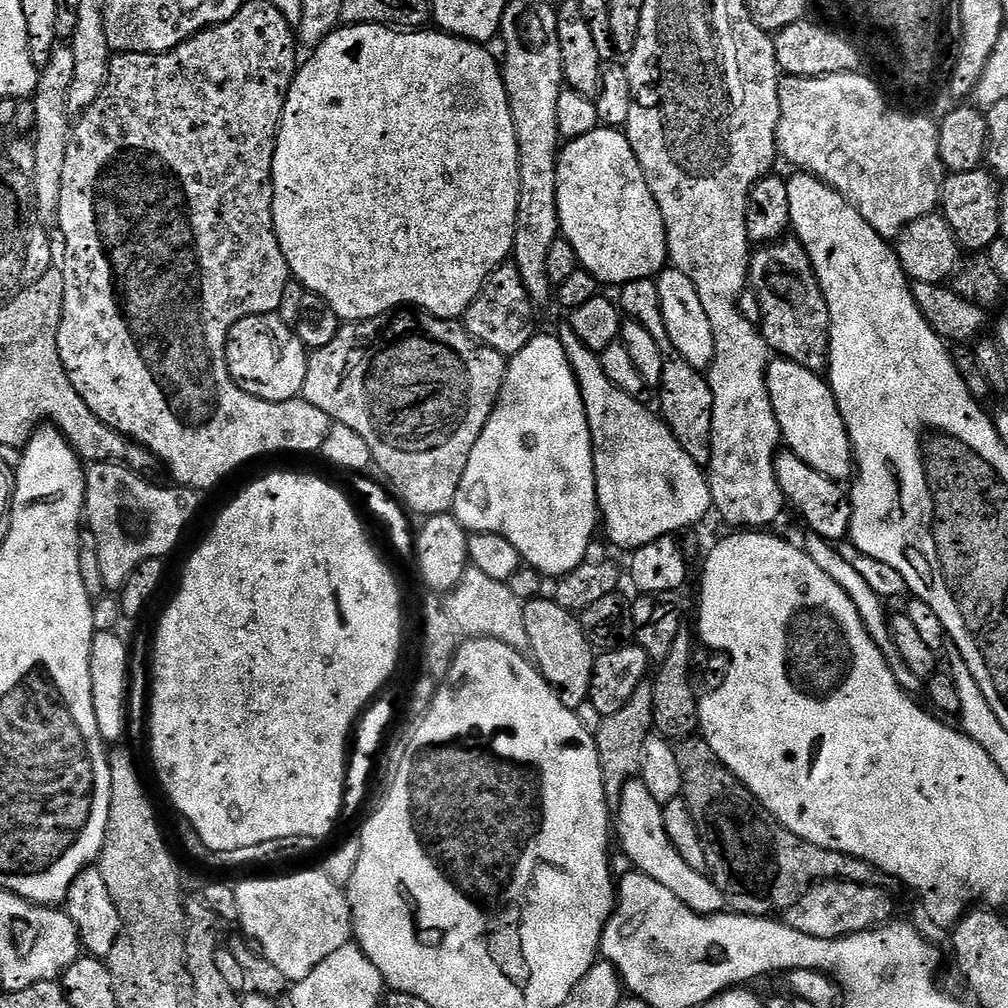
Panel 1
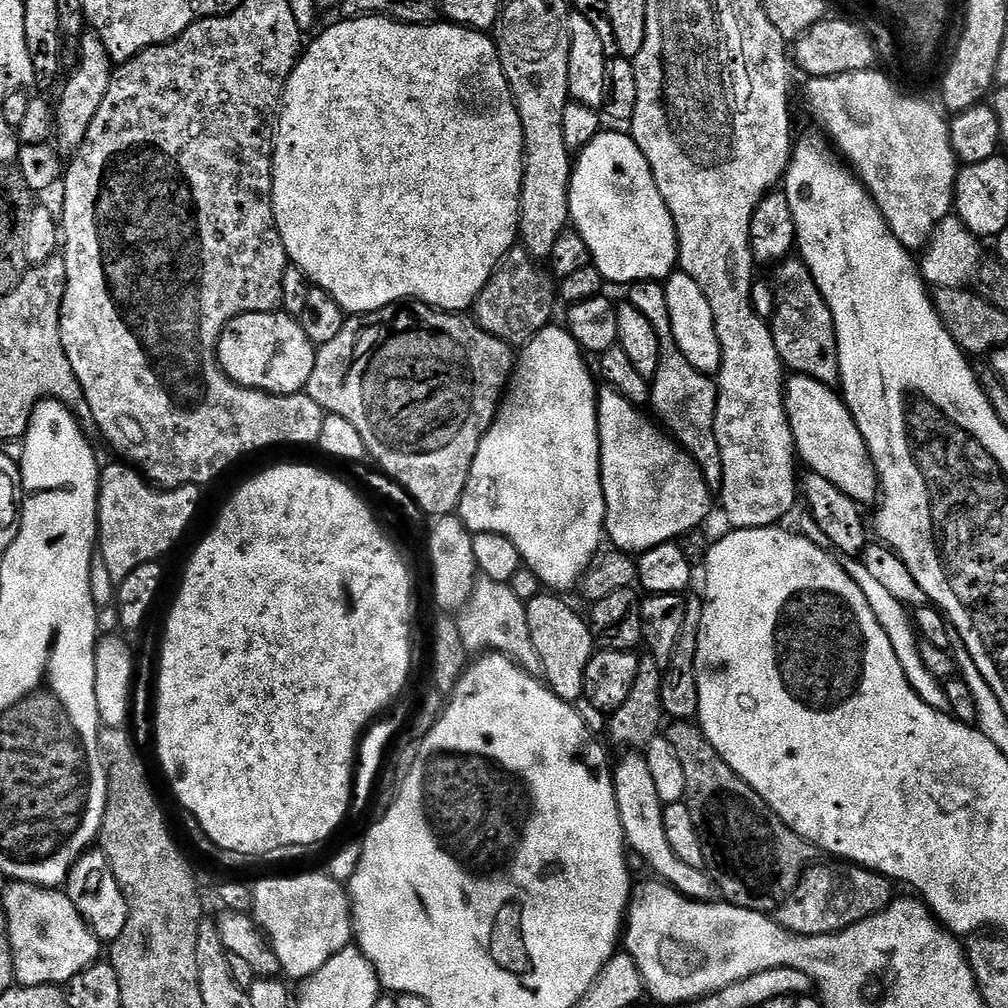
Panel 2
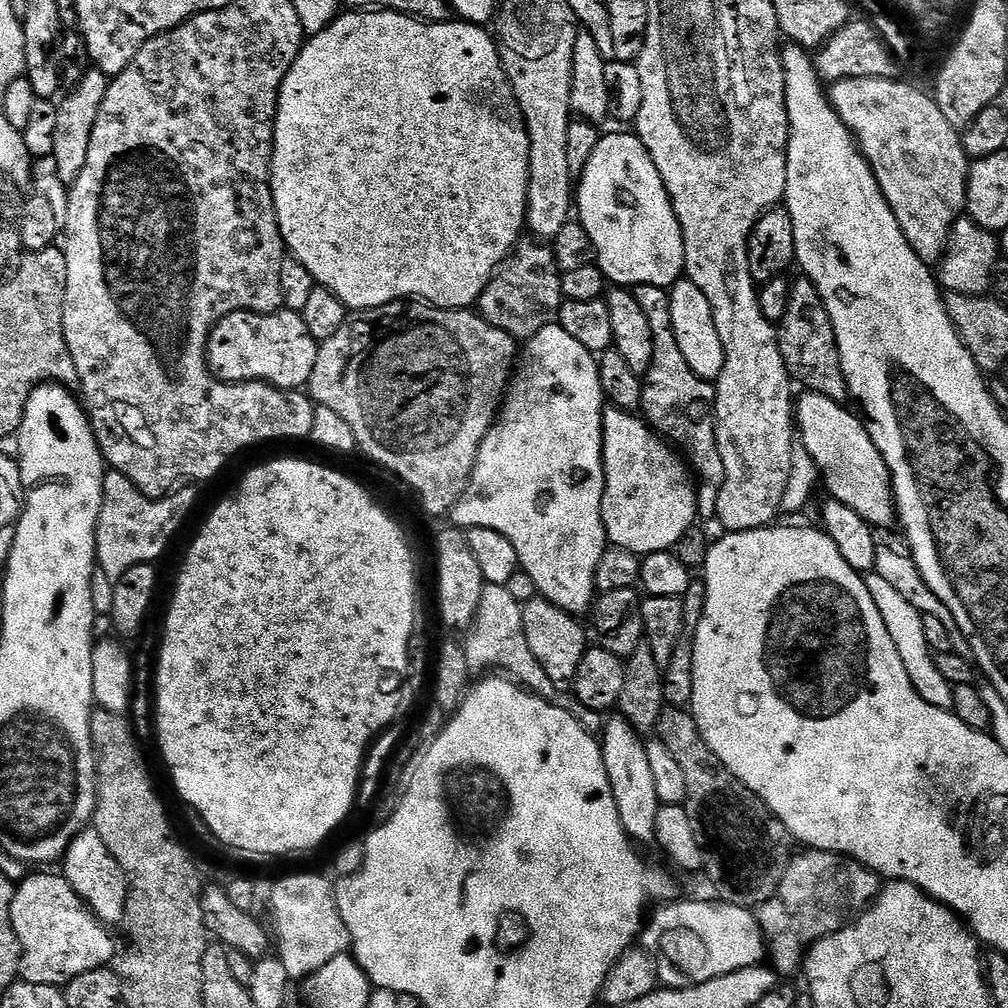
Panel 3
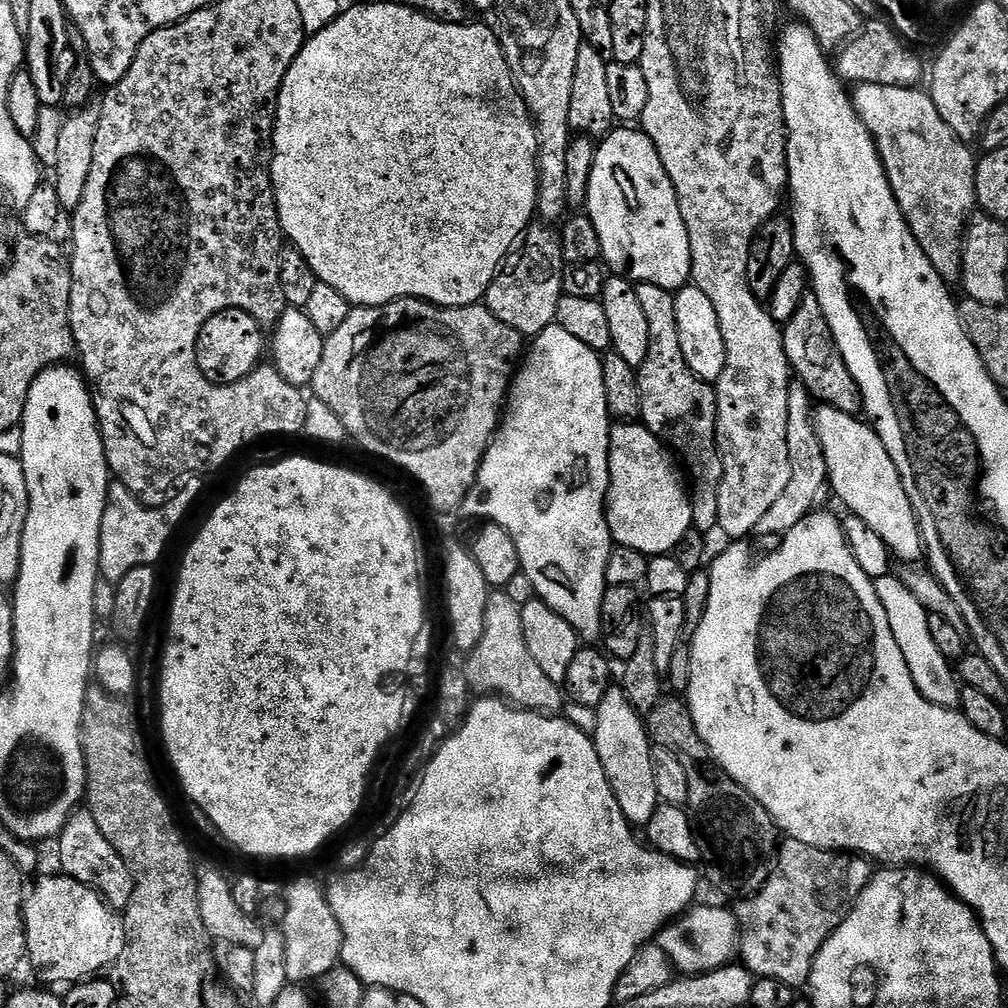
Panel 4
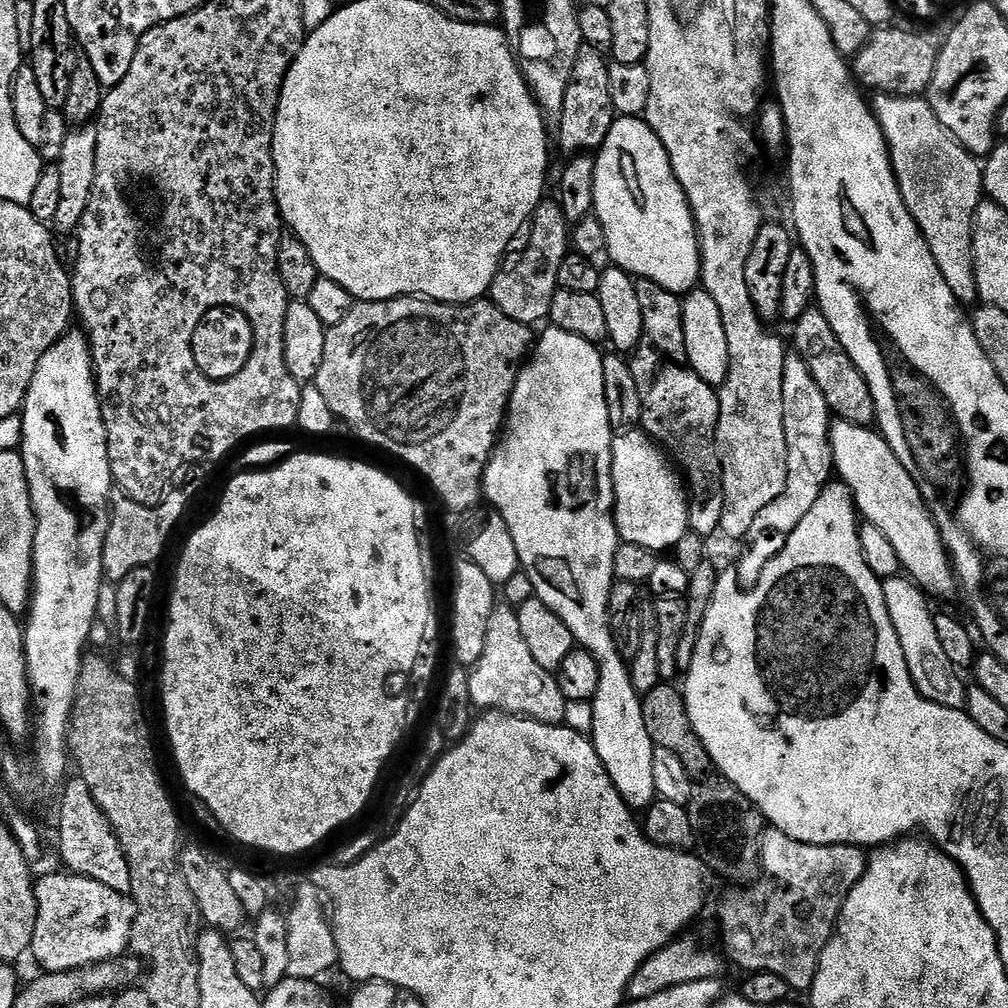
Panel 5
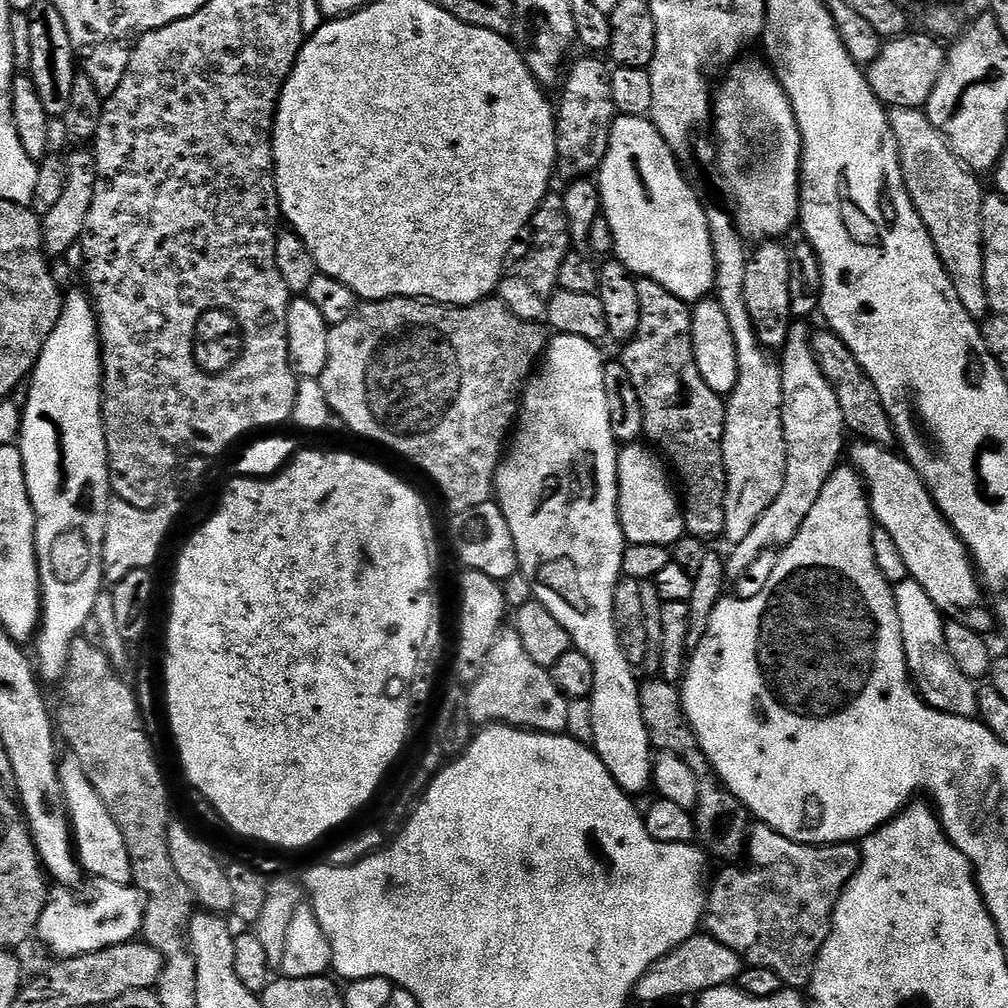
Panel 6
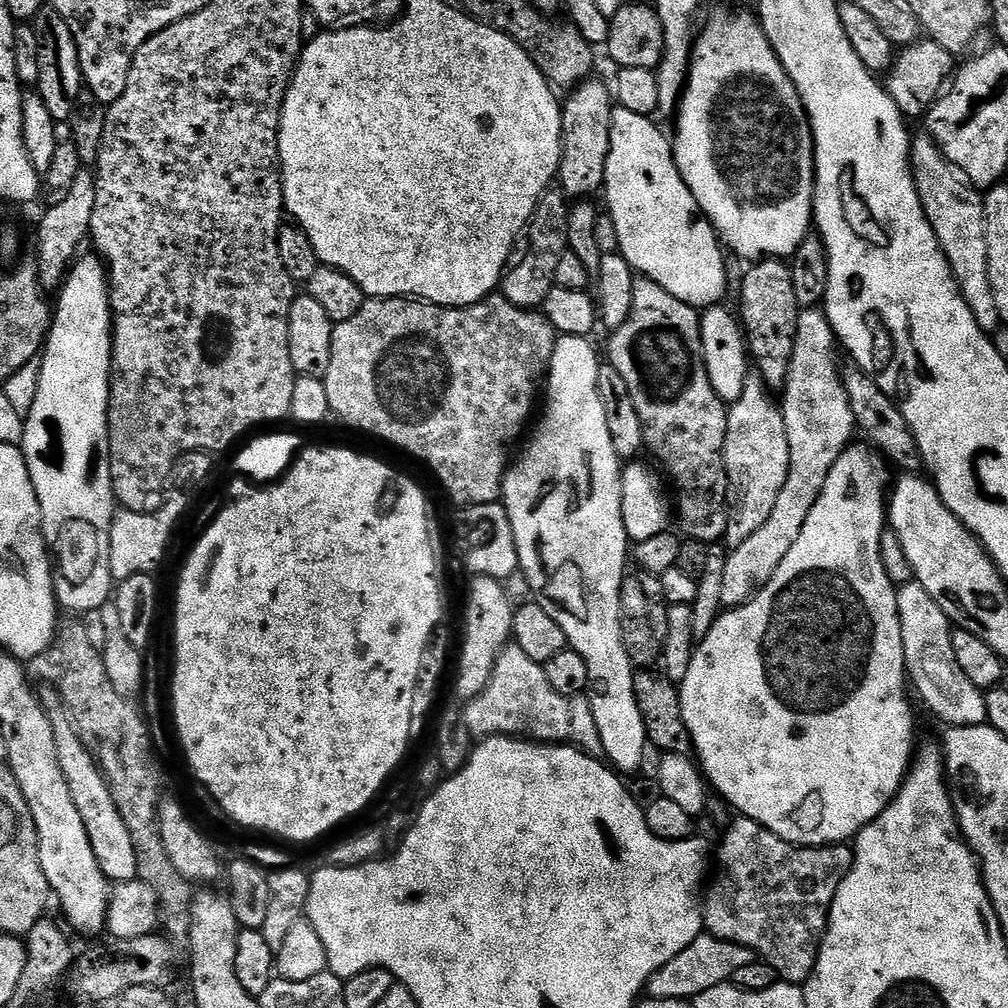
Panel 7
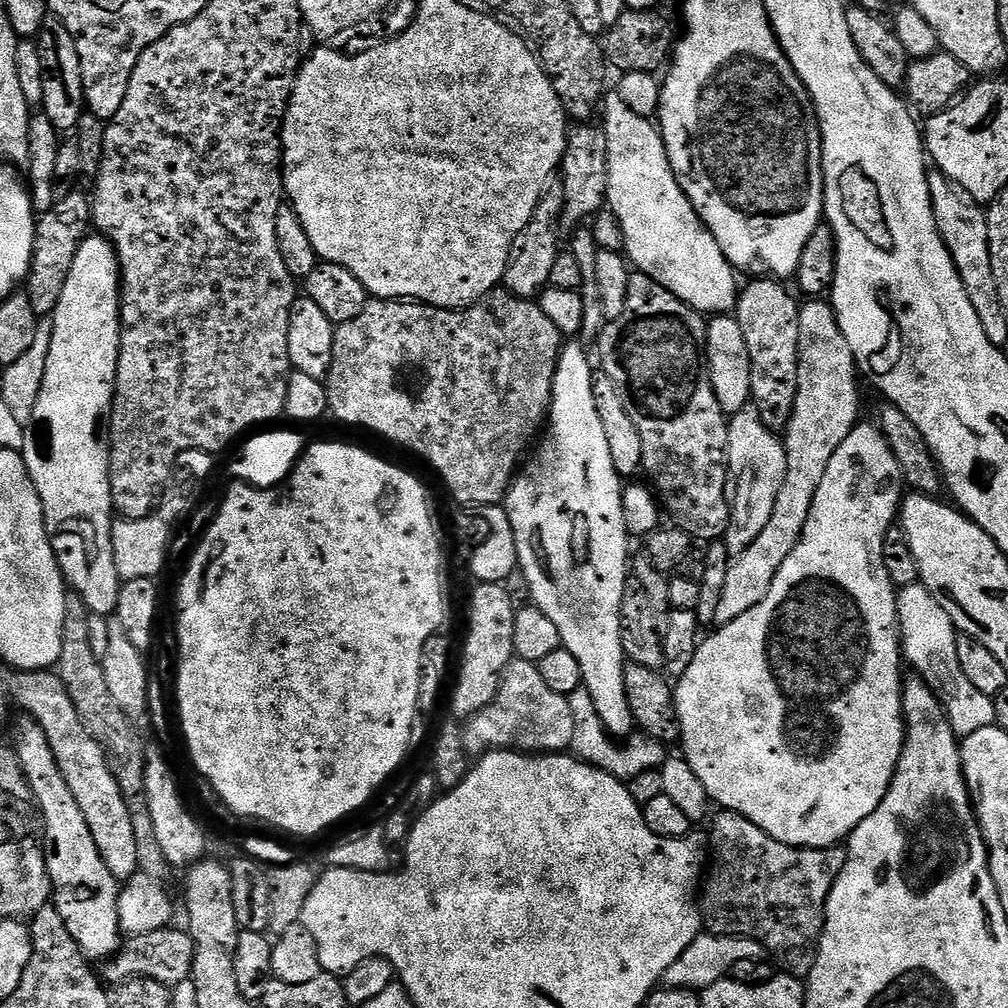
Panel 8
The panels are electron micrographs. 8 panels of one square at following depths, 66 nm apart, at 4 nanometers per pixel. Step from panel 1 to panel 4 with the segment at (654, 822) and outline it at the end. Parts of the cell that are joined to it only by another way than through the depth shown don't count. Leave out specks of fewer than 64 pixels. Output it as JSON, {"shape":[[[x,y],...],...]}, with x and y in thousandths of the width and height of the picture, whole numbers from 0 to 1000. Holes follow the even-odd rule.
{"shape":[[[615,681],[604,683],[590,703],[593,720],[589,737],[597,756],[597,764],[601,764],[605,784],[609,784],[609,792],[613,792],[613,800],[617,800],[617,808],[623,813],[623,816],[641,819],[645,812],[649,812],[649,804],[656,797],[653,780],[649,780],[649,739],[643,732],[640,711],[631,705]]]}

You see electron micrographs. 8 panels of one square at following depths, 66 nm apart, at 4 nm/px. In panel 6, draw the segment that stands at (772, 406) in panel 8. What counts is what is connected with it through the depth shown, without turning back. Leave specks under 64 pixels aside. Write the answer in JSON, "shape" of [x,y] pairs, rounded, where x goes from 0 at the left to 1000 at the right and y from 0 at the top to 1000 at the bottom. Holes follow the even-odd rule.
{"shape":[[[773,237],[751,241],[749,246],[740,264],[740,308],[744,308],[754,342],[763,347],[774,347],[782,338],[788,320],[784,300],[784,246]]]}

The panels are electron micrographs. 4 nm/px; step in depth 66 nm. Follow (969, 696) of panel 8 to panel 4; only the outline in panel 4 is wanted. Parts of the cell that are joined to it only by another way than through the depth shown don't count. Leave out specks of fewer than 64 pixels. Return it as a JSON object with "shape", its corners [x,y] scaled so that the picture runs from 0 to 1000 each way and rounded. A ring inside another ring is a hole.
{"shape":[[[889,569],[871,573],[869,588],[871,597],[875,597],[875,605],[879,605],[879,613],[883,613],[883,625],[895,645],[895,653],[899,653],[899,661],[903,661],[903,673],[907,673],[907,681],[911,681],[911,685],[920,694],[927,696],[927,700],[951,703],[954,680],[945,660],[935,649],[935,645],[931,645],[931,640],[923,629],[922,604],[917,604],[916,597],[889,572]]]}

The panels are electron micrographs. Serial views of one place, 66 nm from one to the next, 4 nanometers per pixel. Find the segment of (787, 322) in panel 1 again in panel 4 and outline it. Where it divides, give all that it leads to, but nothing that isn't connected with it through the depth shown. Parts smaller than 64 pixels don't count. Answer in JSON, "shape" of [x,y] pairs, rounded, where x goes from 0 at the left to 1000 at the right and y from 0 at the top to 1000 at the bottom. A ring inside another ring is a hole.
{"shape":[[[809,292],[795,296],[788,313],[777,322],[776,328],[782,362],[789,376],[806,392],[807,398],[827,407],[835,407],[835,411],[849,413],[857,404],[851,379],[847,379],[847,371],[843,371],[831,347],[831,339],[827,339],[823,319],[819,319],[819,312],[815,312],[815,304]]]}

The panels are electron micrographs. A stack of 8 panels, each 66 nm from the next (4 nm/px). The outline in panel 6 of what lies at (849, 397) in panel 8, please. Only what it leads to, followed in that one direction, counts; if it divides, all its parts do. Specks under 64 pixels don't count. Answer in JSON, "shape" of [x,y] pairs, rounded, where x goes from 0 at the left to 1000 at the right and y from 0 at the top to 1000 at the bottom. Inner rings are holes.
{"shape":[[[787,320],[782,338],[772,353],[774,370],[776,371],[776,423],[780,435],[780,478],[776,478],[776,487],[772,494],[764,498],[760,510],[752,514],[748,526],[736,534],[720,552],[720,571],[723,576],[730,575],[737,567],[742,567],[750,560],[750,555],[765,544],[777,545],[792,530],[796,518],[800,518],[800,510],[804,510],[808,498],[812,498],[812,490],[815,490],[815,482],[827,470],[834,459],[833,451],[838,451],[837,433],[839,426],[835,407],[831,403],[831,391],[823,383],[819,371],[812,363],[812,355],[806,346],[806,329],[801,320]]]}

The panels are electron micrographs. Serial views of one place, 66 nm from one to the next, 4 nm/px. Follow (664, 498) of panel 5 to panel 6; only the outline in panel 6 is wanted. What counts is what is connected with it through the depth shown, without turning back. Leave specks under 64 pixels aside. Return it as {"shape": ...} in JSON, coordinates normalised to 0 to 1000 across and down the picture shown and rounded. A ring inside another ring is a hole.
{"shape":[[[635,438],[618,441],[611,454],[615,521],[623,540],[668,542],[681,531],[677,500],[660,457],[646,443],[638,444],[637,441]]]}

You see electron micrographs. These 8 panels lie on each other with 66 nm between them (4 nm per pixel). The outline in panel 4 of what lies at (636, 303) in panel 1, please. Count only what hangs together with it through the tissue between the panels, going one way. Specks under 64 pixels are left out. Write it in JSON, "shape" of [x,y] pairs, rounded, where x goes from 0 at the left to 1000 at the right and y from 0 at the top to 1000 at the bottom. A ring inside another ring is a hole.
{"shape":[[[631,282],[631,287],[641,319],[645,319],[645,351],[641,351],[641,359],[637,359],[633,367],[637,391],[635,417],[674,453],[685,473],[688,525],[697,530],[709,529],[712,524],[712,486],[718,469],[710,438],[710,387],[703,378],[693,377],[688,367],[681,363],[681,355],[677,355],[673,315],[669,313],[670,293],[648,282]]]}

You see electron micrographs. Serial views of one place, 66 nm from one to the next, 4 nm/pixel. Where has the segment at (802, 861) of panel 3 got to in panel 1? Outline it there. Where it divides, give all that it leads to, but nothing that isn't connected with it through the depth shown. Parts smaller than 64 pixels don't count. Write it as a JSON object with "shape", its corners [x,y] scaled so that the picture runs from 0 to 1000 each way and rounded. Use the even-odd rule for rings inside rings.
{"shape":[[[815,873],[806,878],[794,894],[782,902],[780,915],[788,919],[788,923],[796,923],[796,927],[804,927],[808,931],[827,933],[831,929],[842,929],[845,925],[858,925],[864,921],[871,921],[874,917],[886,912],[885,893],[869,877],[845,877],[842,873]]]}

